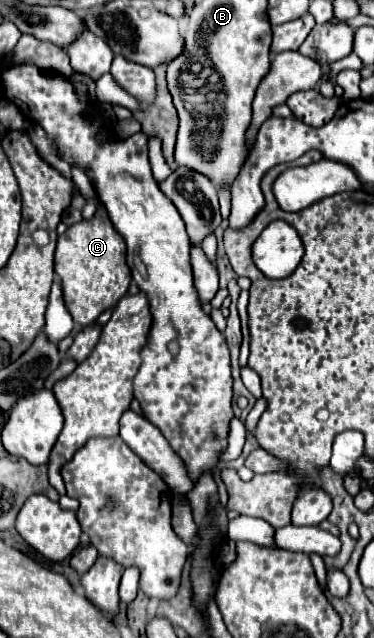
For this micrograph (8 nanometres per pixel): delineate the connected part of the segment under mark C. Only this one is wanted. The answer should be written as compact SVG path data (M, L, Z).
M97 205L91 221L79 221L59 235L55 251L55 275L61 281L65 305L73 321L81 327L95 323L105 309L115 307L117 301L127 293L131 271L125 263L125 241L113 229L103 205Z

